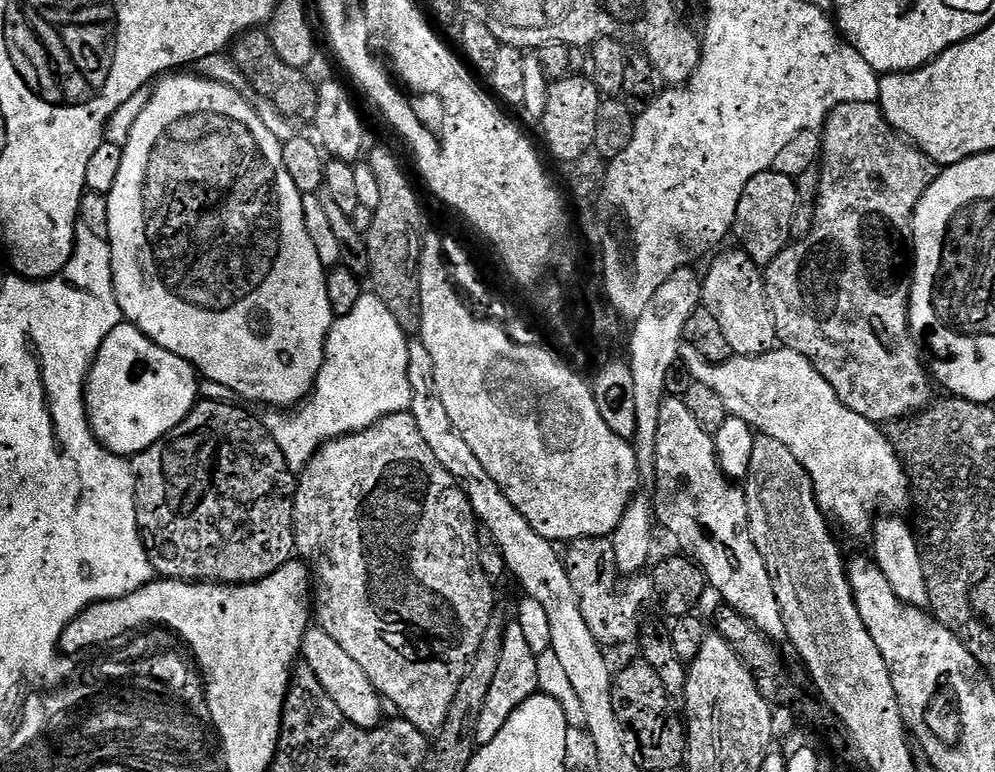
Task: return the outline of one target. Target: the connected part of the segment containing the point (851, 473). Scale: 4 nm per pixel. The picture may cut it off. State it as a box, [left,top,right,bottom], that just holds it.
[680,344,909,535]

